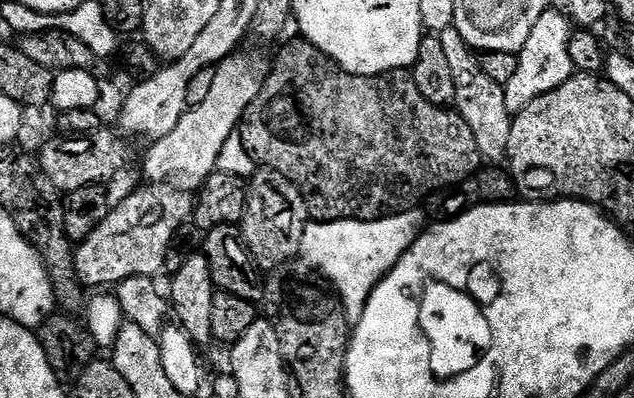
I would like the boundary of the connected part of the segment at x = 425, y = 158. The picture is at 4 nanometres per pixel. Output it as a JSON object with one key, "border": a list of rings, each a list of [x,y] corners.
{"border":[[[303,40],[288,42],[281,48],[276,63],[273,66],[271,63],[267,71],[261,90],[246,108],[245,114],[241,116],[238,133],[242,144],[246,144],[246,152],[250,152],[257,167],[278,172],[298,188],[298,192],[304,197],[307,217],[317,222],[345,222],[346,220],[373,222],[379,218],[389,218],[391,214],[400,214],[404,210],[419,207],[421,205],[419,202],[435,190],[444,190],[447,186],[459,187],[461,182],[465,182],[482,165],[478,144],[474,141],[474,132],[470,132],[470,124],[466,124],[466,120],[462,120],[462,116],[451,109],[430,104],[430,100],[426,100],[426,96],[418,92],[418,84],[414,84],[408,70],[391,70],[385,74],[358,76],[346,72],[333,58],[323,54],[317,46]]]}

